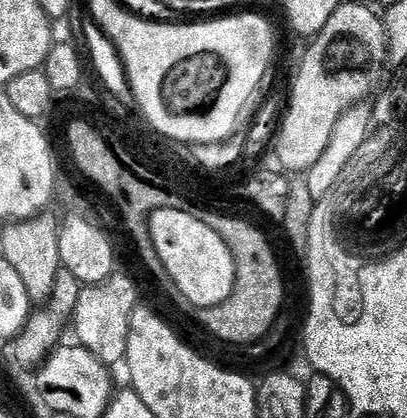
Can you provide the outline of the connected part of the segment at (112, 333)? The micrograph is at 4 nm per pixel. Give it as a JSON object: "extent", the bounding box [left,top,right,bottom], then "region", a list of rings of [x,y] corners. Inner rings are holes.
{"extent":[73,274,140,366],"region":[[[113,274],[99,284],[86,285],[79,293],[73,313],[73,328],[75,324],[75,336],[79,339],[76,341],[108,366],[122,365],[126,361],[133,310],[140,303],[134,282],[119,275]]]}

